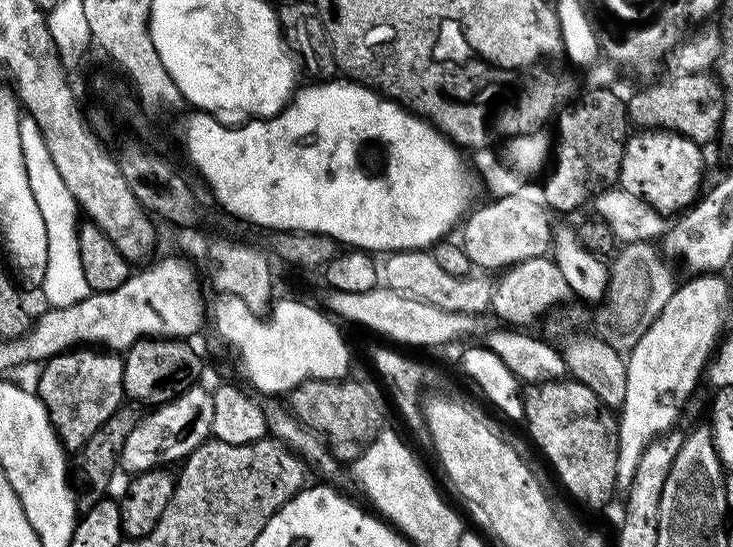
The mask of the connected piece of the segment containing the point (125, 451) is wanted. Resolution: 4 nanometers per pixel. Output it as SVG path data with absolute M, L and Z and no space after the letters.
M193 386L183 392L178 398L174 398L170 402L153 407L149 416L145 415L134 426L134 430L130 430L130 438L126 438L126 446L122 446L122 454L120 455L119 467L124 468L131 474L139 474L142 472L150 472L159 469L161 466L172 466L177 462L187 460L188 455L193 452L198 445L204 443L205 440L212 436L212 427L214 426L214 398L209 389L200 388L201 386Z

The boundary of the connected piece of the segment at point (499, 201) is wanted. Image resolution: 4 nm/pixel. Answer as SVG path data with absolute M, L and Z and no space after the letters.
M524 195L497 196L489 199L489 204L482 205L480 209L477 207L469 211L462 224L462 245L469 262L477 269L505 270L523 260L549 255L554 244L554 224L548 221L549 209L539 199L531 200Z

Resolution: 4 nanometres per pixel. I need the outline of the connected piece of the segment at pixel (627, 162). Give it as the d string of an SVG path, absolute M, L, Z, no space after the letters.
M640 130L629 135L626 154L622 158L622 170L618 181L619 187L630 194L643 197L654 210L663 214L683 213L697 203L696 195L700 192L700 183L704 180L704 156L701 145L694 143L677 132L663 130Z

